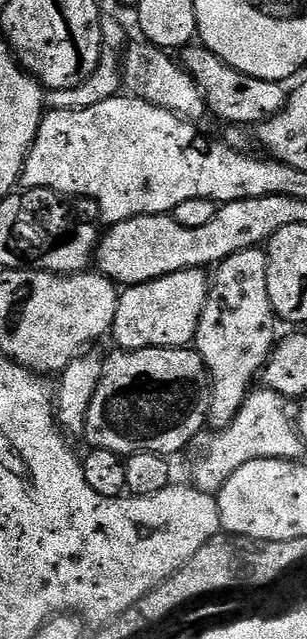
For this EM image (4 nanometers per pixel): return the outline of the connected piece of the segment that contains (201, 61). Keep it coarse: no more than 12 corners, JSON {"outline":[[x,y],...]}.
{"outline":[[204,46],[180,62],[211,116],[257,125],[286,105],[282,83],[240,73]]}

